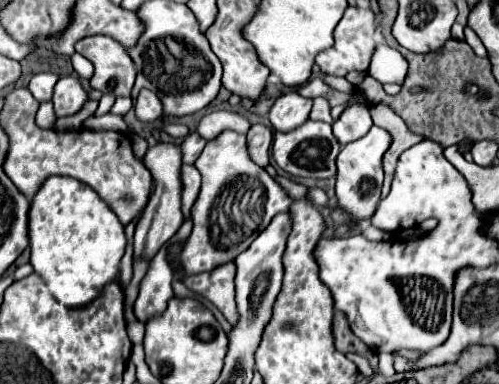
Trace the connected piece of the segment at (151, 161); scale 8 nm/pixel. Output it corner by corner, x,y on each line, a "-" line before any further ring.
159,143
149,147
147,155
145,155
145,165
151,171
151,175
155,177
155,193
143,213
143,217
137,223
135,229
135,257
147,257
151,259
165,241
169,241
177,229
183,223
183,213
181,213
181,179
179,179
179,169
181,169
181,151
177,145
167,145
167,143

